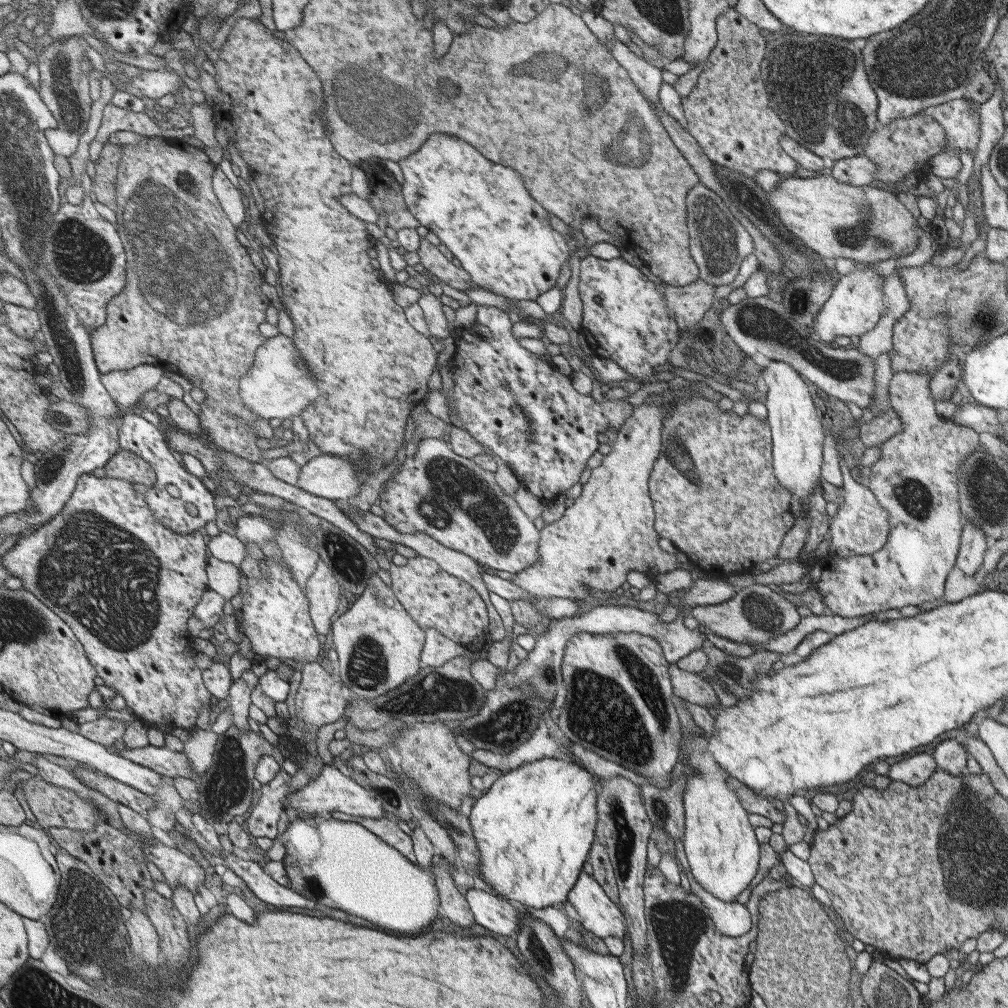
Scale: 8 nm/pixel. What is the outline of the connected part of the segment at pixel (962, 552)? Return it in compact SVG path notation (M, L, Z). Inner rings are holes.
M973 522L965 524L959 539L955 566L963 575L973 575L980 568L985 549L985 534L979 530L979 526L973 526Z

